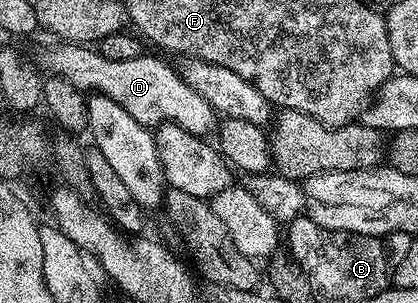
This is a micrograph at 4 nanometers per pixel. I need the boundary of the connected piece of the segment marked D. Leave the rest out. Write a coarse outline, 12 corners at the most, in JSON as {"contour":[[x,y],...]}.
{"contour":[[62,41],[44,72],[117,101],[154,129],[203,137],[217,116],[174,66],[150,53],[109,61]]}

